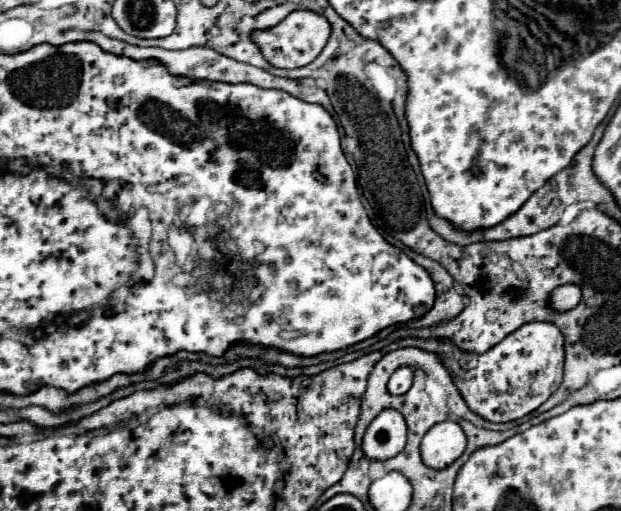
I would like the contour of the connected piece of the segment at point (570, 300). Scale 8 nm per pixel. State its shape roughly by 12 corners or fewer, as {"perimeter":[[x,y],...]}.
{"perimeter":[[560,285],[548,305],[556,313],[574,309],[580,301],[578,285]]}

